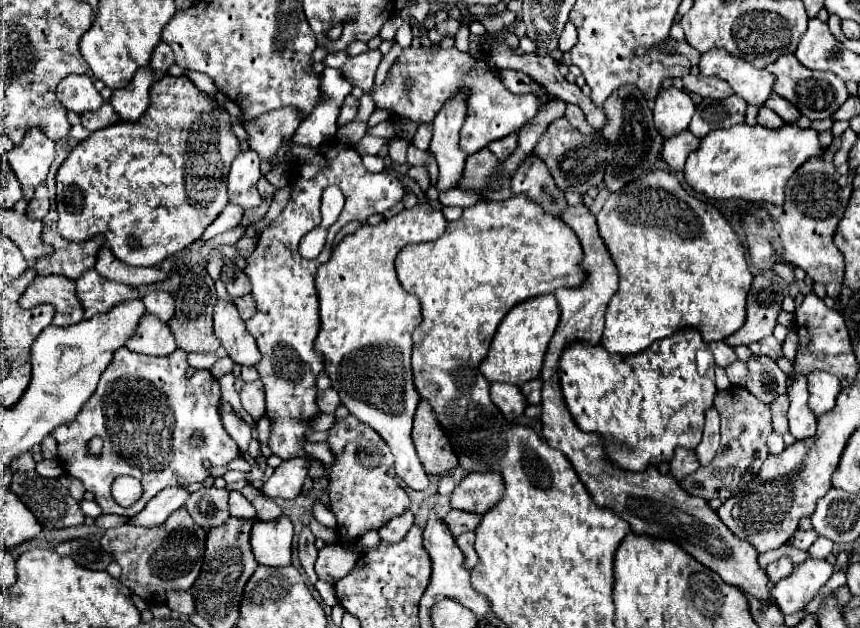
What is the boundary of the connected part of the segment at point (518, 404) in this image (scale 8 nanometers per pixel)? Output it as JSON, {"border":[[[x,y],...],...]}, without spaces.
{"border":[[[492,383],[490,385],[490,395],[492,395],[492,401],[496,403],[496,407],[500,407],[502,415],[508,421],[518,419],[524,413],[524,409],[526,409],[524,397],[522,397],[520,389],[514,387],[514,385],[508,385],[508,383]]]}

